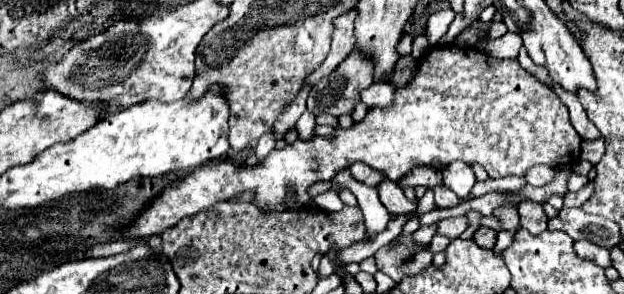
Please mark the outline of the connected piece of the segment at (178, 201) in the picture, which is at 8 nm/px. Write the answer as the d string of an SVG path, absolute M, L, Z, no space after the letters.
M447 44L441 48L433 48L427 56L419 60L417 74L413 80L395 92L395 102L389 108L371 108L363 122L355 124L351 130L337 128L333 140L323 136L315 136L309 142L297 140L295 144L287 144L283 150L273 150L263 162L257 162L249 168L235 168L229 160L199 166L181 182L167 186L165 192L153 200L153 204L135 220L133 226L127 228L129 238L147 238L151 234L161 234L163 230L175 226L181 218L193 216L201 210L215 206L217 202L229 200L241 192L253 190L255 204L259 208L269 208L275 212L287 210L285 206L285 192L289 186L297 190L297 200L301 204L309 202L307 188L319 180L331 180L335 172L349 168L353 162L361 160L375 170L385 172L385 176L397 182L401 176L411 172L415 166L431 166L435 170L443 170L455 160L467 164L479 164L487 170L489 178L503 178L503 176L525 176L525 172L535 164L557 166L567 164L575 158L579 160L581 154L581 136L573 128L569 120L569 110L557 96L557 92L539 82L533 74L521 68L517 58L493 58L483 50L477 48L461 48L457 44Z

